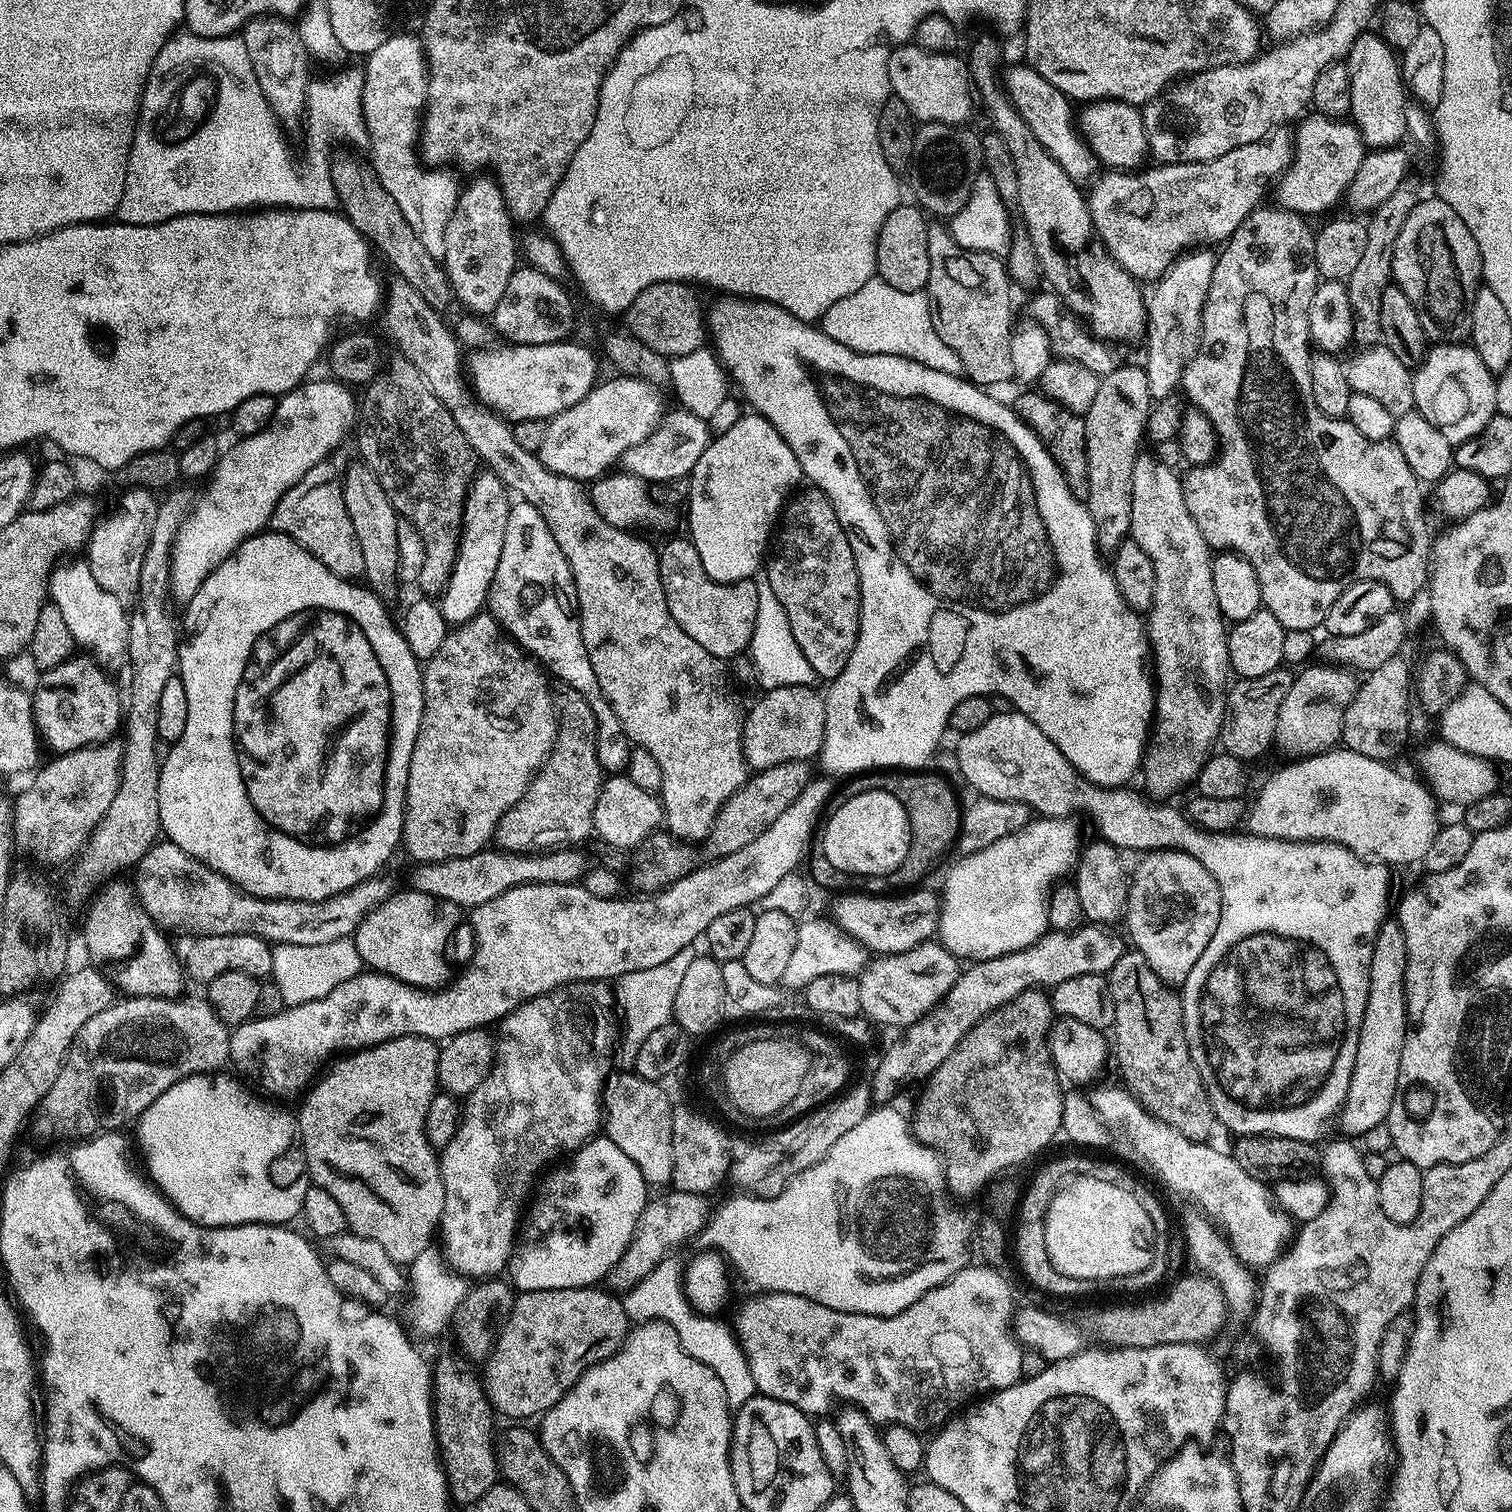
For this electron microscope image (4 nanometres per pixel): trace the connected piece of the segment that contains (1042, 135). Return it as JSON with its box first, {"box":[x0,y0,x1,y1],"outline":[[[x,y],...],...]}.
{"box":[1006,66,1097,182],"outline":[[[1027,66],[1014,69],[1009,76],[1007,73],[1006,87],[1008,95],[1012,98],[1012,105],[1016,107],[1018,114],[1022,114],[1026,126],[1034,130],[1034,138],[1038,138],[1038,142],[1046,146],[1054,162],[1058,162],[1058,166],[1062,166],[1062,170],[1066,170],[1066,174],[1070,174],[1072,180],[1084,182],[1087,176],[1097,175],[1096,155],[1082,135],[1081,129],[1076,129],[1076,120],[1072,117],[1073,105],[1062,90],[1046,82],[1046,78],[1042,78],[1033,68]]]}

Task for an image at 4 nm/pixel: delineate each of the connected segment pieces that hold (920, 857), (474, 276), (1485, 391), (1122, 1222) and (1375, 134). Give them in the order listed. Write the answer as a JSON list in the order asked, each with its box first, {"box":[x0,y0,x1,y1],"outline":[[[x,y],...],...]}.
[{"box":[823,770,960,890],"outline":[[[873,770],[867,774],[857,774],[845,779],[844,784],[835,789],[824,804],[823,815],[832,816],[850,798],[858,794],[866,794],[870,790],[886,790],[886,794],[894,794],[898,802],[906,810],[906,818],[910,822],[910,850],[899,868],[892,871],[895,876],[904,876],[900,880],[900,890],[908,890],[919,885],[920,879],[943,858],[948,847],[957,843],[960,835],[960,805],[957,789],[943,775],[932,770]]]},{"box":[442,175,518,314],"outline":[[[491,175],[476,176],[460,189],[460,197],[456,203],[454,214],[446,226],[446,254],[442,258],[444,273],[452,284],[455,299],[468,307],[472,314],[490,314],[498,306],[502,293],[506,291],[506,282],[510,282],[518,267],[518,236],[514,229],[514,221],[504,201],[499,183]]]},{"box":[1412,342,1497,445],"outline":[[[1436,342],[1427,349],[1423,357],[1420,369],[1415,369],[1412,377],[1412,390],[1414,392],[1415,411],[1421,412],[1430,423],[1436,427],[1446,438],[1446,442],[1458,445],[1474,438],[1490,422],[1490,418],[1497,415],[1496,411],[1496,376],[1482,358],[1473,350],[1471,343],[1468,342]]]},{"box":[1045,1175,1156,1282],"outline":[[[1083,1175],[1059,1192],[1050,1204],[1048,1216],[1045,1218],[1045,1234],[1046,1249],[1049,1250],[1050,1261],[1057,1270],[1070,1278],[1099,1282],[1111,1282],[1116,1277],[1138,1274],[1146,1270],[1151,1265],[1156,1236],[1149,1214],[1133,1194],[1111,1185],[1100,1176]]]},{"box":[1346,30,1410,149],"outline":[[[1365,30],[1349,50],[1346,63],[1350,70],[1351,119],[1369,149],[1394,148],[1408,136],[1406,110],[1410,103],[1401,61],[1383,35]]]}]

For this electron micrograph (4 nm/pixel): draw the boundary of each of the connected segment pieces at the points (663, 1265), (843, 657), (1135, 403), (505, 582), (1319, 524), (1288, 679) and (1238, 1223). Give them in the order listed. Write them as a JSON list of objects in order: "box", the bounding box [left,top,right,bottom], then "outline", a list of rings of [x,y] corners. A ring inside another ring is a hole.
[{"box":[630,1258,757,1410],"outline":[[[665,1258],[650,1270],[646,1281],[648,1287],[648,1316],[644,1312],[633,1311],[630,1316],[631,1323],[639,1326],[649,1321],[660,1321],[663,1324],[674,1326],[674,1330],[680,1339],[680,1345],[684,1347],[698,1362],[710,1366],[714,1374],[722,1382],[722,1390],[726,1390],[729,1409],[737,1410],[752,1396],[757,1395],[754,1386],[754,1378],[750,1374],[748,1359],[744,1349],[740,1347],[740,1341],[733,1329],[728,1328],[722,1321],[716,1320],[715,1315],[701,1314],[692,1307],[688,1301],[688,1295],[684,1291],[685,1269],[673,1258]]]},{"box":[766,486,860,682],"outline":[[[808,486],[805,492],[799,492],[797,491],[785,503],[778,521],[778,539],[775,541],[774,551],[766,564],[766,575],[770,582],[770,590],[774,590],[774,598],[778,598],[778,602],[782,602],[782,610],[786,610],[790,630],[794,630],[794,638],[802,654],[806,654],[806,662],[810,662],[810,666],[816,671],[821,681],[831,682],[838,678],[838,674],[842,674],[858,642],[860,575],[852,549],[853,541],[849,533],[838,522],[838,514],[828,495],[815,486]]]},{"box":[1083,363,1153,550],"outline":[[[1121,363],[1113,372],[1100,377],[1098,394],[1095,396],[1090,410],[1083,413],[1084,425],[1086,426],[1086,454],[1090,466],[1090,486],[1088,487],[1086,507],[1096,527],[1096,540],[1101,549],[1114,550],[1126,539],[1132,527],[1130,502],[1132,501],[1134,462],[1136,457],[1141,455],[1140,439],[1145,439],[1148,416],[1153,407],[1150,382],[1146,378],[1144,367],[1139,363]]]},{"box":[487,499,632,773],"outline":[[[517,499],[509,507],[502,554],[498,558],[492,588],[488,591],[487,607],[501,629],[525,652],[539,660],[559,683],[574,686],[574,690],[590,702],[590,710],[594,710],[596,719],[600,765],[605,773],[623,773],[628,767],[632,748],[622,730],[622,722],[618,722],[618,714],[614,714],[610,702],[602,694],[602,686],[598,686],[594,666],[590,666],[590,654],[586,654],[586,642],[582,642],[572,571],[562,550],[558,550],[558,542],[554,542],[554,534],[550,534],[546,526],[546,518],[525,500]]]},{"box":[1182,206,1430,631],"outline":[[[1261,206],[1253,210],[1238,226],[1235,234],[1219,249],[1214,266],[1214,278],[1210,282],[1208,301],[1204,304],[1204,322],[1200,335],[1200,351],[1184,371],[1182,392],[1193,400],[1195,407],[1214,426],[1222,453],[1219,458],[1205,466],[1196,466],[1192,473],[1183,477],[1186,510],[1190,510],[1190,518],[1202,530],[1202,538],[1206,538],[1208,547],[1213,550],[1231,550],[1250,566],[1254,566],[1254,574],[1258,574],[1263,607],[1278,622],[1282,622],[1285,630],[1313,631],[1324,623],[1326,614],[1334,602],[1354,582],[1373,580],[1388,585],[1392,591],[1393,601],[1412,600],[1419,592],[1425,591],[1430,579],[1430,538],[1428,540],[1428,524],[1424,521],[1424,492],[1421,481],[1409,469],[1404,455],[1395,443],[1388,440],[1368,440],[1358,434],[1356,427],[1347,418],[1335,418],[1322,414],[1314,402],[1312,393],[1312,370],[1310,367],[1310,337],[1308,335],[1308,311],[1310,302],[1316,293],[1318,273],[1314,258],[1314,228],[1307,224],[1305,217],[1299,212],[1292,212],[1285,206],[1267,208]]]},{"box":[1219,666,1294,762],"outline":[[[1281,666],[1262,674],[1262,678],[1237,679],[1226,696],[1224,725],[1220,728],[1219,747],[1229,756],[1241,762],[1256,760],[1268,747],[1273,747],[1278,726],[1278,710],[1282,710],[1282,698],[1290,694],[1294,676]]]},{"box":[1094,1087,1294,1270],"outline":[[[1123,1087],[1098,1089],[1094,1105],[1101,1120],[1118,1128],[1131,1151],[1156,1171],[1157,1178],[1170,1191],[1193,1200],[1209,1221],[1220,1223],[1228,1231],[1227,1243],[1241,1263],[1252,1270],[1264,1270],[1280,1259],[1293,1235],[1294,1224],[1288,1213],[1274,1203],[1269,1185],[1250,1178],[1227,1151],[1187,1140],[1178,1130],[1151,1116]]]}]

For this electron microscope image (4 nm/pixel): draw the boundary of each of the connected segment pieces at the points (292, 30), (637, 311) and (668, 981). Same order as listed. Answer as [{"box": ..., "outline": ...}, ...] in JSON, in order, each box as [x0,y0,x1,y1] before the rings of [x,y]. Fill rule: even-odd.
[{"box":[242,14,309,121],"outline":[[[267,14],[256,16],[242,29],[242,39],[249,54],[258,83],[275,112],[283,121],[301,119],[308,99],[308,62],[309,52],[302,44],[297,25],[291,19]]]},{"box":[627,280,706,358],"outline":[[[678,280],[643,285],[628,308],[627,331],[665,358],[697,355],[703,349],[704,334],[706,338],[706,312],[704,316],[704,304],[692,288],[691,283]]]},{"box":[614,945,698,1070],"outline":[[[695,945],[683,947],[667,962],[652,966],[647,970],[627,972],[619,977],[614,984],[614,1002],[620,1013],[622,1037],[619,1041],[615,1065],[622,1070],[635,1067],[638,1047],[646,1040],[647,1035],[658,1030],[659,1026],[672,1020],[675,995],[678,994],[679,983],[686,974],[694,958],[698,955]]]}]

